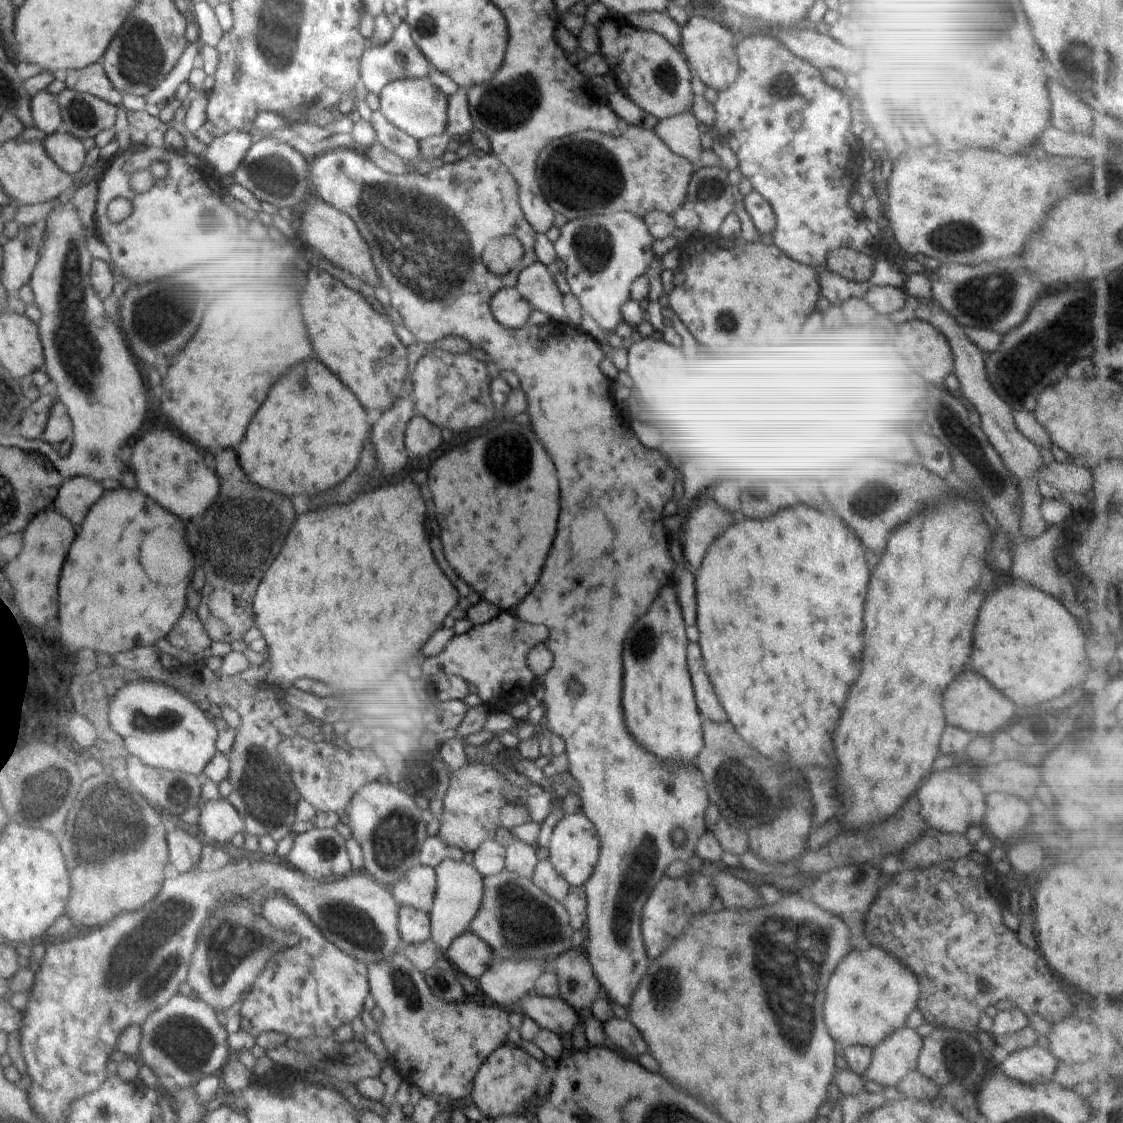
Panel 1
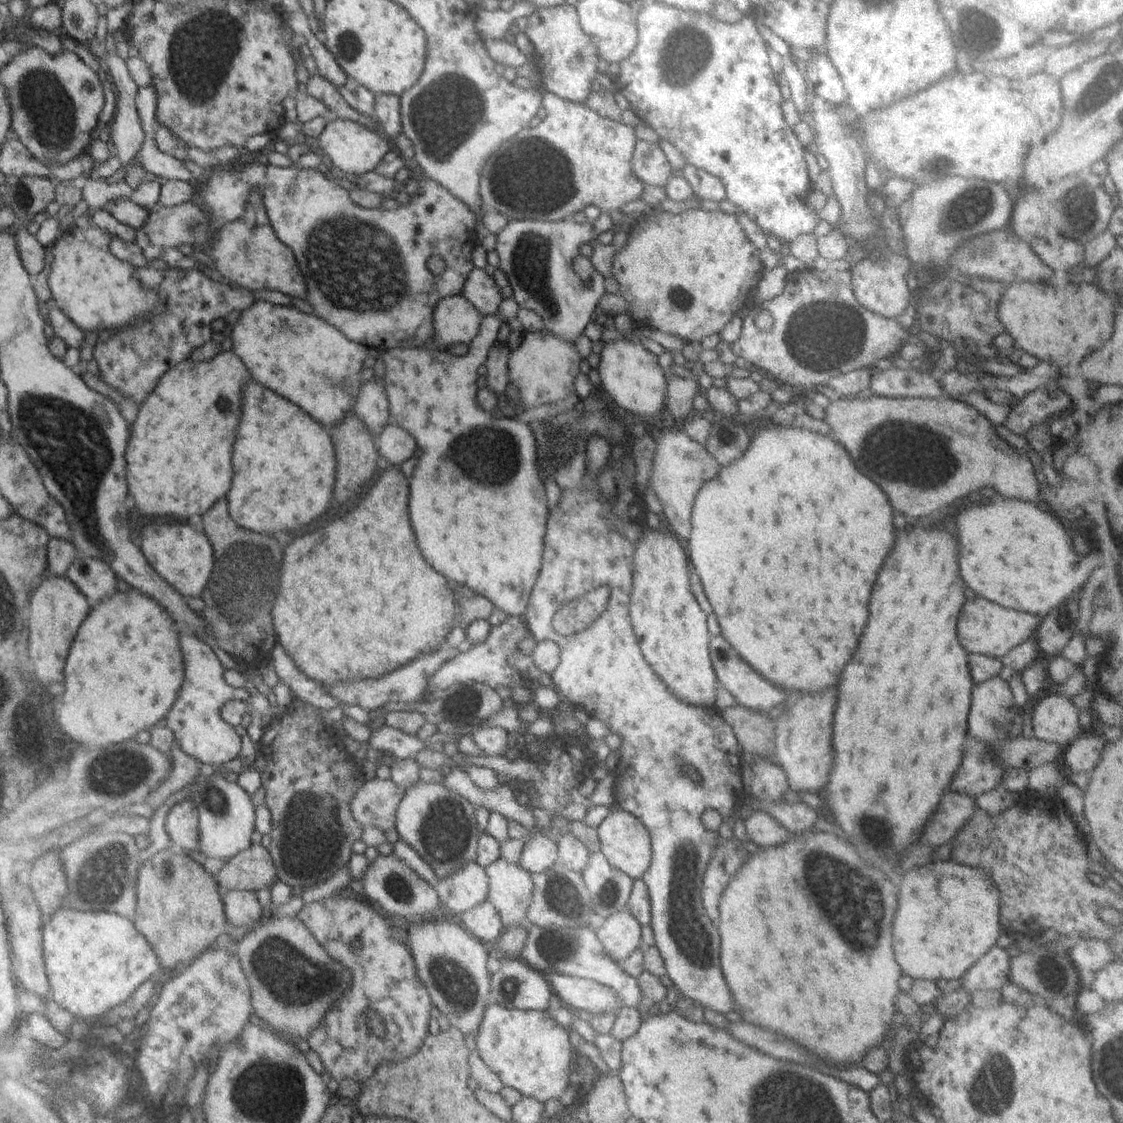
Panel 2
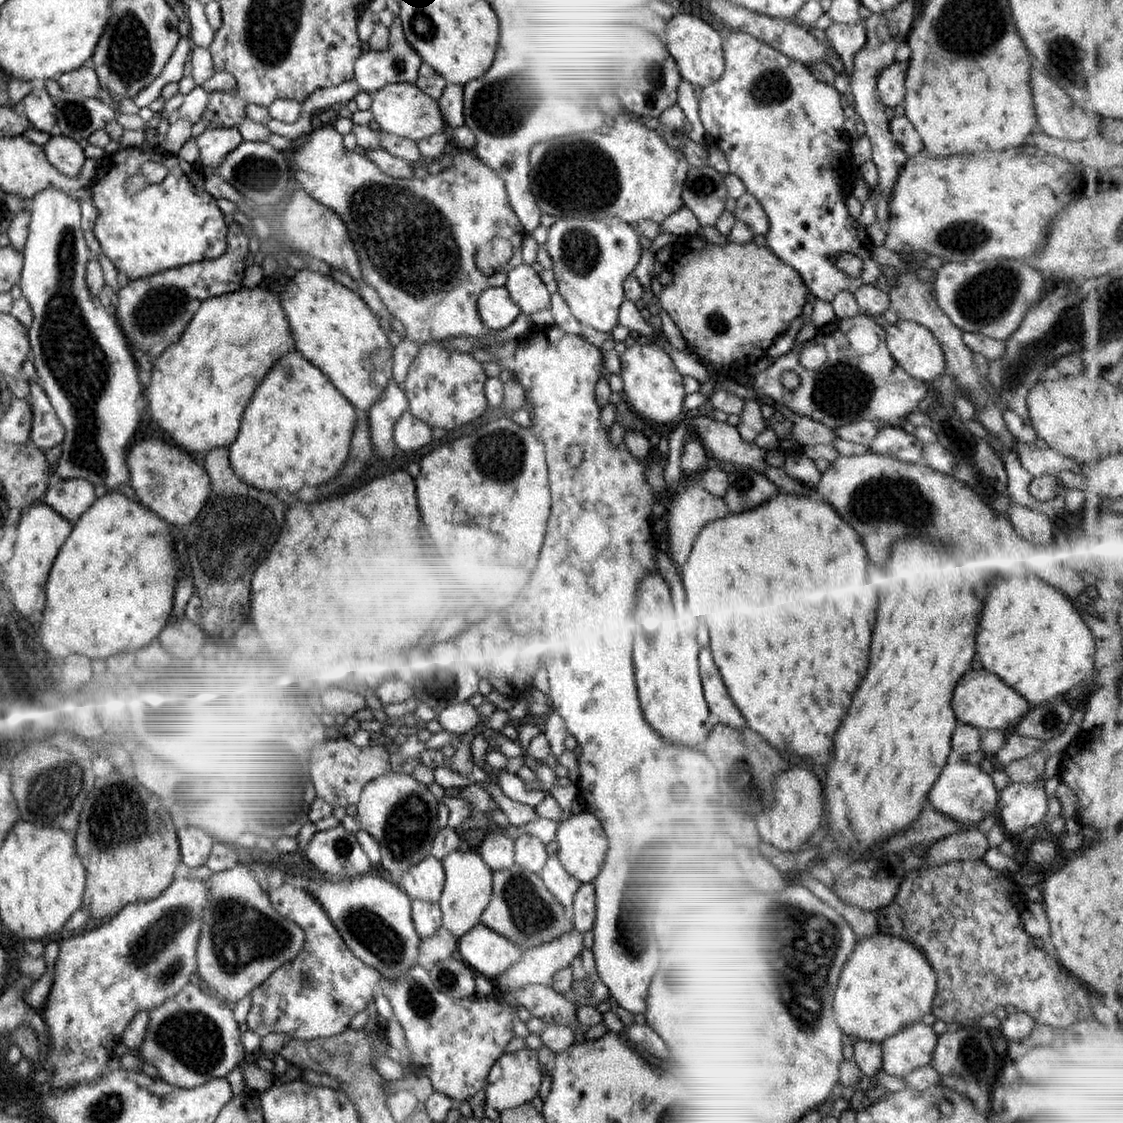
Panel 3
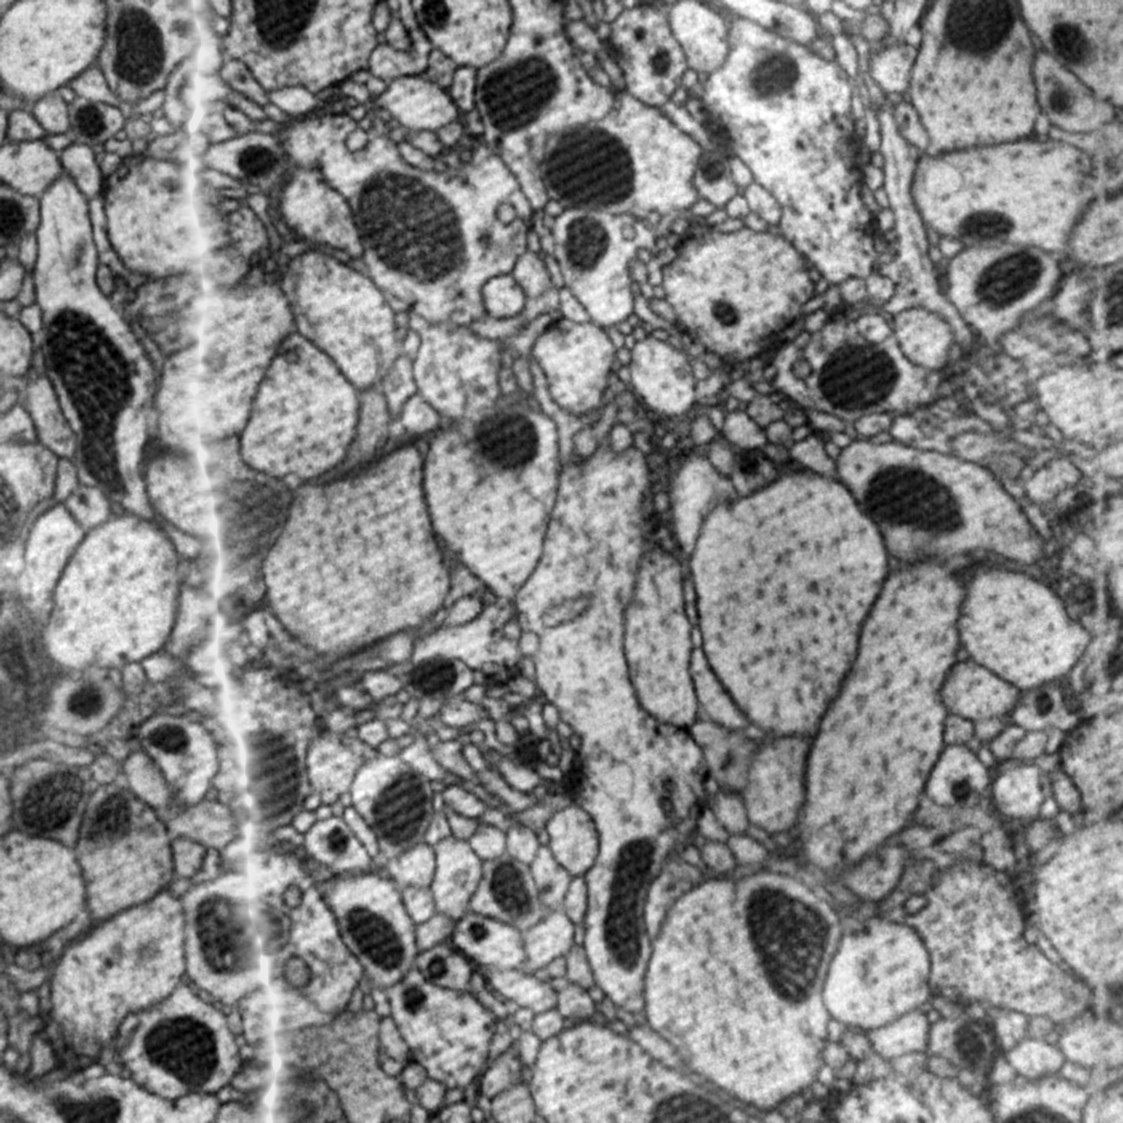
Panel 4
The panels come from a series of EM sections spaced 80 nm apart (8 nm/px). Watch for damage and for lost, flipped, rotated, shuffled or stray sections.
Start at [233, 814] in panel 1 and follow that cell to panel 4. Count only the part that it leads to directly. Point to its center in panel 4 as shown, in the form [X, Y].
[209, 822]

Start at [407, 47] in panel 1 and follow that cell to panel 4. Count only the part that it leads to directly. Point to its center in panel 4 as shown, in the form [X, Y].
[386, 63]

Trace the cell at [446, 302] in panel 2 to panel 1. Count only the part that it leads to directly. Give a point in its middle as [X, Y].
[508, 306]

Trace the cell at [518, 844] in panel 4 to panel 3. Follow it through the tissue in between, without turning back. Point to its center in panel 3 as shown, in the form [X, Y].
[530, 853]

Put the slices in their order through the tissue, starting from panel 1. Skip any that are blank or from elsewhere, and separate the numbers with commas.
1, 3, 4, 2

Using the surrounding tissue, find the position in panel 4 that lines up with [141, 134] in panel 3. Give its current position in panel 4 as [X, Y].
[151, 142]

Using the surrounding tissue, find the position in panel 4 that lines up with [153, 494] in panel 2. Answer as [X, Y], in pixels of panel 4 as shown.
[172, 435]

